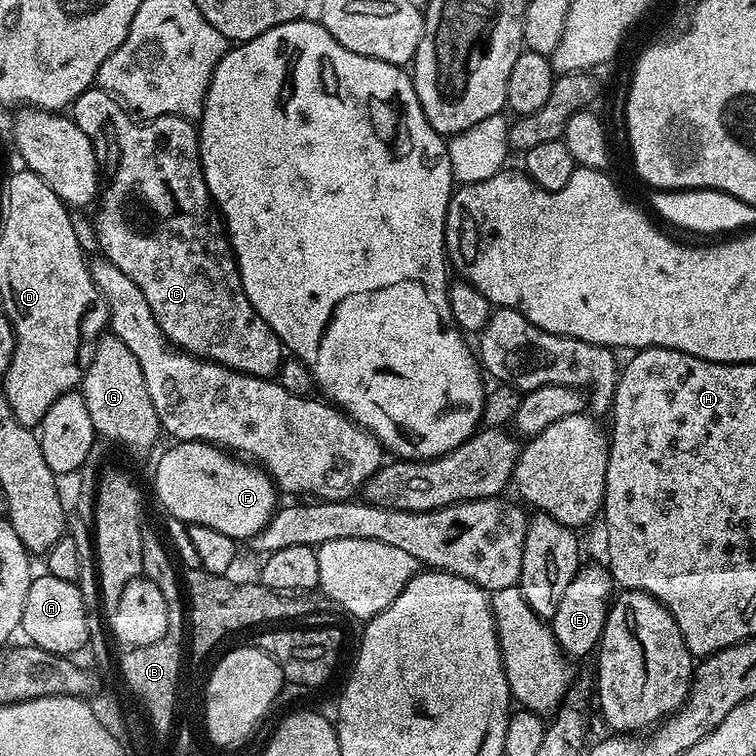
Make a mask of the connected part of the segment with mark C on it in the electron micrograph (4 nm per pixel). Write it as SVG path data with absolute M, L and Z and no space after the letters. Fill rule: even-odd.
M98 86L90 87L82 94L78 94L78 98L70 106L70 118L80 127L82 134L86 134L86 138L90 138L96 151L96 162L100 166L102 187L98 193L98 200L99 208L101 208L100 217L96 220L96 236L100 239L101 250L104 251L101 253L114 266L118 266L118 270L122 270L122 274L126 274L126 278L130 278L130 282L134 282L134 286L138 286L138 290L142 290L142 298L146 298L146 306L150 306L150 314L154 314L154 322L158 322L165 338L182 352L188 352L191 356L202 360L210 360L213 364L233 368L235 372L241 372L247 376L275 377L285 359L286 349L274 334L274 330L270 330L270 326L262 318L262 314L258 314L254 310L254 306L250 306L250 298L246 298L246 290L242 286L236 257L232 254L232 245L228 243L228 233L224 221L214 211L212 196L208 192L206 178L202 174L197 125L193 121L183 120L181 116L160 116L157 120L141 122L134 118L133 113L129 112L115 96L103 92Z

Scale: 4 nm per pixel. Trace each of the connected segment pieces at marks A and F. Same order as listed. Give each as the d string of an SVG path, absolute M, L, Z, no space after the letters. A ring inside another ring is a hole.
M47 574L37 575L32 581L30 590L26 590L26 606L22 606L22 632L25 632L27 643L46 650L55 656L75 657L75 652L88 648L88 627L86 626L86 606L82 602L79 586L70 582L62 582L62 578L54 578Z
M181 440L171 446L173 448L166 449L156 464L156 496L171 519L183 520L187 525L210 526L210 530L218 530L237 542L247 541L264 529L278 507L278 489L263 471L233 458L217 445L203 444L201 440Z

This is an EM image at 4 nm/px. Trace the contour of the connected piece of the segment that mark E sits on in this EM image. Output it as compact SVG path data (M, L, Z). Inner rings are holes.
M587 563L576 573L575 578L566 586L562 601L558 602L558 608L550 621L555 640L566 656L575 660L588 654L590 656L597 649L613 596L612 576L603 563Z

